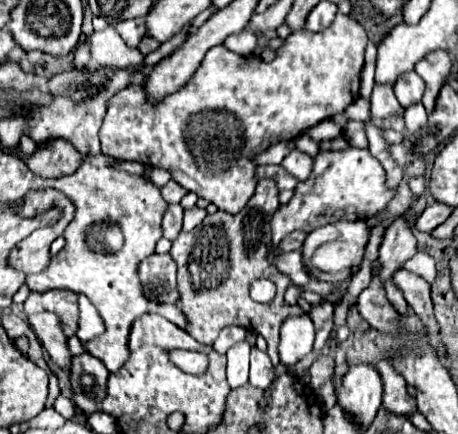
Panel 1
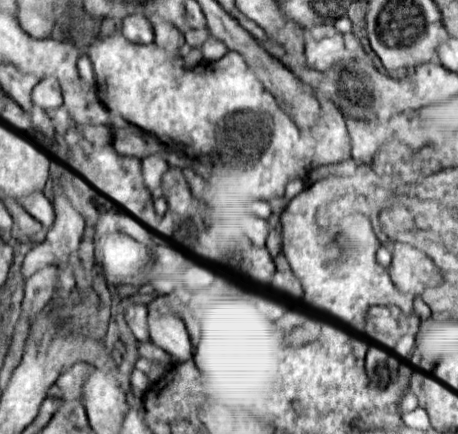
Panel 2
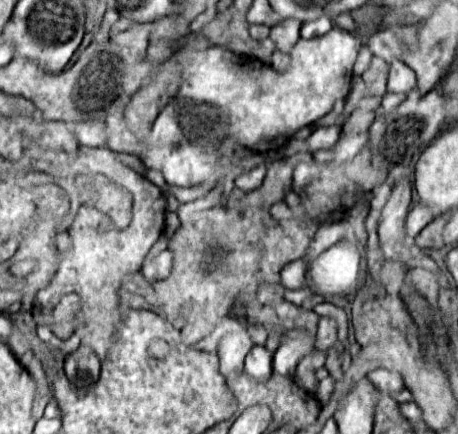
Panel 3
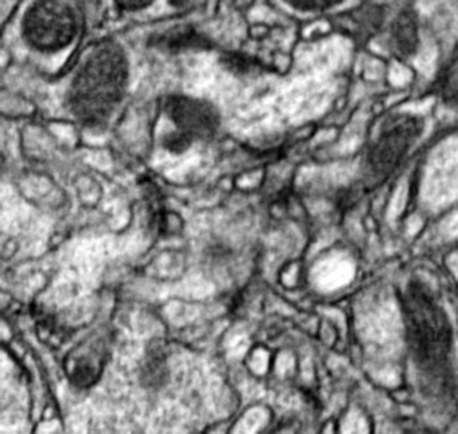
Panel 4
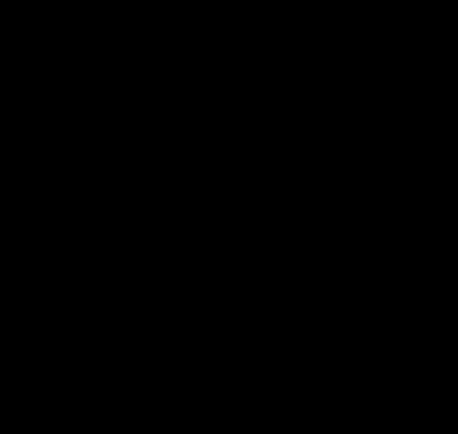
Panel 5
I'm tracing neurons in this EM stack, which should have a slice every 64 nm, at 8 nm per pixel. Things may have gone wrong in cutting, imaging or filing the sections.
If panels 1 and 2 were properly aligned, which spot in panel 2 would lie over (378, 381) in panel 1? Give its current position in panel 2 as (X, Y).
(83, 380)

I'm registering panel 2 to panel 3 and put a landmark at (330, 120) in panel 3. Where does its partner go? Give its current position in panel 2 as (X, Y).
(123, 127)

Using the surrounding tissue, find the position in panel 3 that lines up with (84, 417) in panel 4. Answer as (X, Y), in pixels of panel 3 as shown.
(84, 417)

